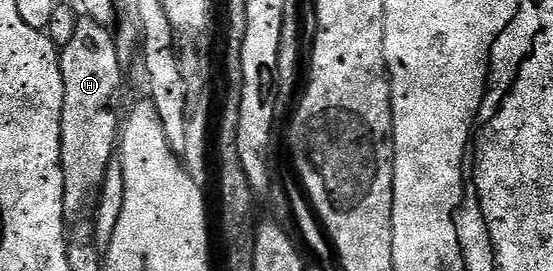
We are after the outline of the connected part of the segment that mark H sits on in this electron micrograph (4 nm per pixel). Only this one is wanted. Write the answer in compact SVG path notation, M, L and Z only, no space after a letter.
M85 17L79 18L75 25L75 32L72 35L66 47L61 48L58 56L60 61L60 73L64 77L64 109L62 110L62 128L60 129L60 149L62 150L62 172L64 173L64 213L67 220L78 221L82 214L86 211L86 206L91 206L92 200L99 194L99 188L102 186L102 181L105 179L106 169L115 158L116 144L120 139L120 115L114 111L110 111L110 106L114 103L114 98L118 95L118 90L122 87L122 75L124 75L124 68L120 65L117 57L117 45L115 43L115 36L112 34L111 28L101 27L96 21L87 19Z

